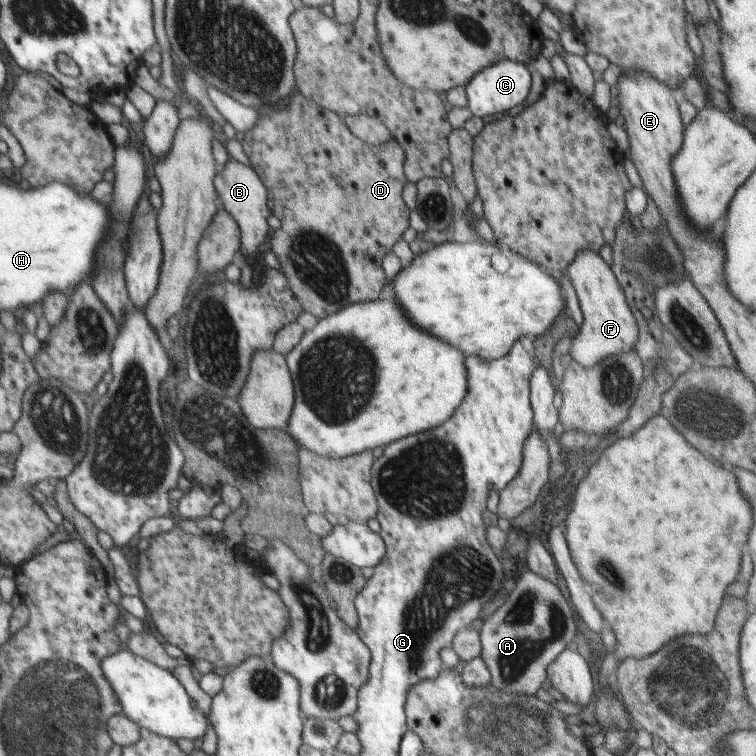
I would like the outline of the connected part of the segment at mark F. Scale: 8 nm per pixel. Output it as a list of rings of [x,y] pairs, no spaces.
[[[585,248],[569,262],[566,268],[573,290],[575,291],[579,310],[582,314],[582,324],[577,335],[572,338],[568,354],[577,364],[585,368],[593,368],[599,362],[603,363],[611,356],[629,352],[637,340],[637,324],[625,303],[621,286],[617,284],[613,272],[593,250]]]

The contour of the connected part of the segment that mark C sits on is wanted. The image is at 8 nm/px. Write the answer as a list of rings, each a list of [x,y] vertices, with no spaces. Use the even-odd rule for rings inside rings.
[[[500,60],[499,63],[489,64],[464,85],[466,106],[477,118],[515,111],[515,106],[519,106],[527,98],[529,86],[531,86],[531,80],[525,66],[521,66],[521,63],[515,60]]]

